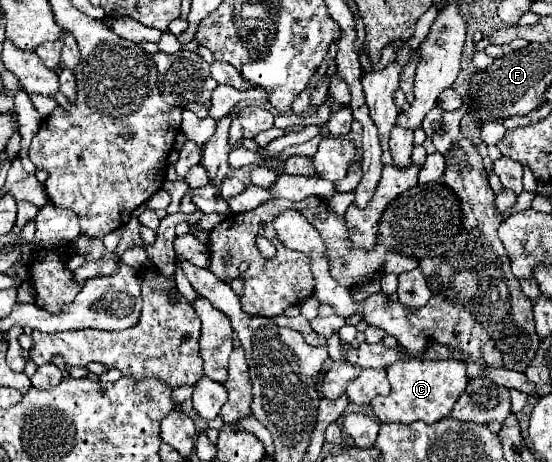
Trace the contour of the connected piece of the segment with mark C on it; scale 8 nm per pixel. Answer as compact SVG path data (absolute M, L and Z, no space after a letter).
M399 360L387 368L387 378L391 384L389 396L377 396L371 402L371 408L379 422L391 424L413 424L417 420L435 424L441 418L447 418L453 410L455 400L463 394L467 386L465 362L459 360Z

